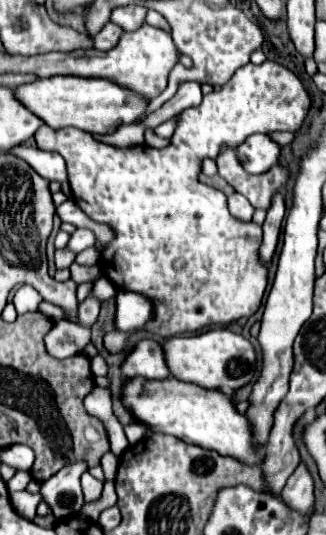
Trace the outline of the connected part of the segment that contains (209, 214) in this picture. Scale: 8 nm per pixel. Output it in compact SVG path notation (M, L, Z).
M264 61L262 65L244 65L242 69L238 69L232 79L220 89L220 91L212 91L208 95L204 95L202 103L198 107L190 107L186 111L182 111L178 115L178 123L176 123L176 129L172 135L172 143L166 147L166 149L152 149L148 145L138 145L138 147L130 147L130 149L116 149L116 147L110 147L102 141L98 141L92 133L86 133L86 131L80 131L76 127L66 127L66 129L52 129L48 125L42 125L34 139L36 139L36 145L38 149L42 151L56 151L64 157L66 161L66 169L68 169L68 181L70 181L70 187L72 187L72 197L74 201L78 203L78 207L96 223L104 223L108 225L112 231L114 231L114 239L100 251L100 269L102 273L122 291L134 291L142 297L146 297L154 311L152 311L152 319L144 325L144 331L150 333L150 335L158 335L162 339L168 339L168 337L174 337L174 335L182 335L182 333L194 333L198 329L204 329L208 325L228 325L232 321L238 321L242 317L250 317L256 313L256 309L260 307L262 303L262 295L264 295L264 289L266 289L266 283L268 283L268 265L260 261L260 245L262 245L262 227L256 225L254 221L236 221L236 217L230 215L228 207L226 207L226 197L222 191L214 189L214 187L208 187L204 183L198 181L198 175L202 173L202 159L204 157L218 157L220 153L220 147L226 145L230 149L236 149L238 145L242 145L250 135L254 133L270 133L270 131L296 131L306 113L308 113L308 107L310 107L310 97L304 89L304 85L300 83L300 79L288 71L286 67L274 63L274 61Z

